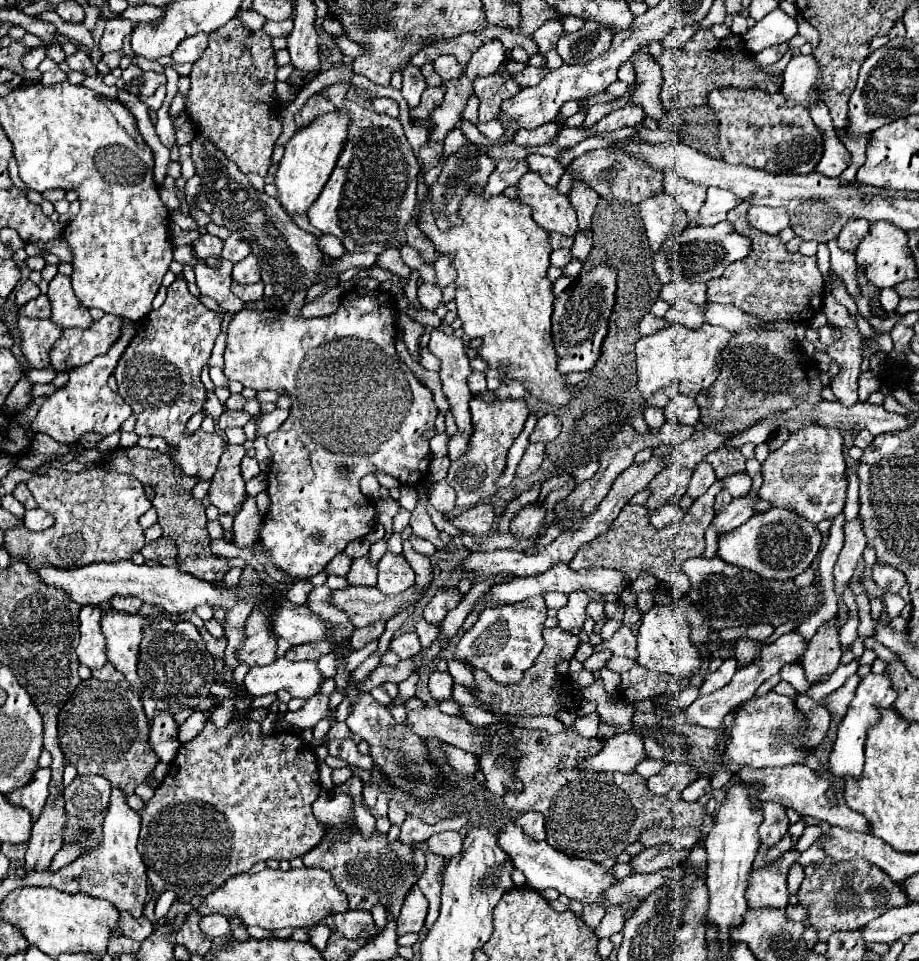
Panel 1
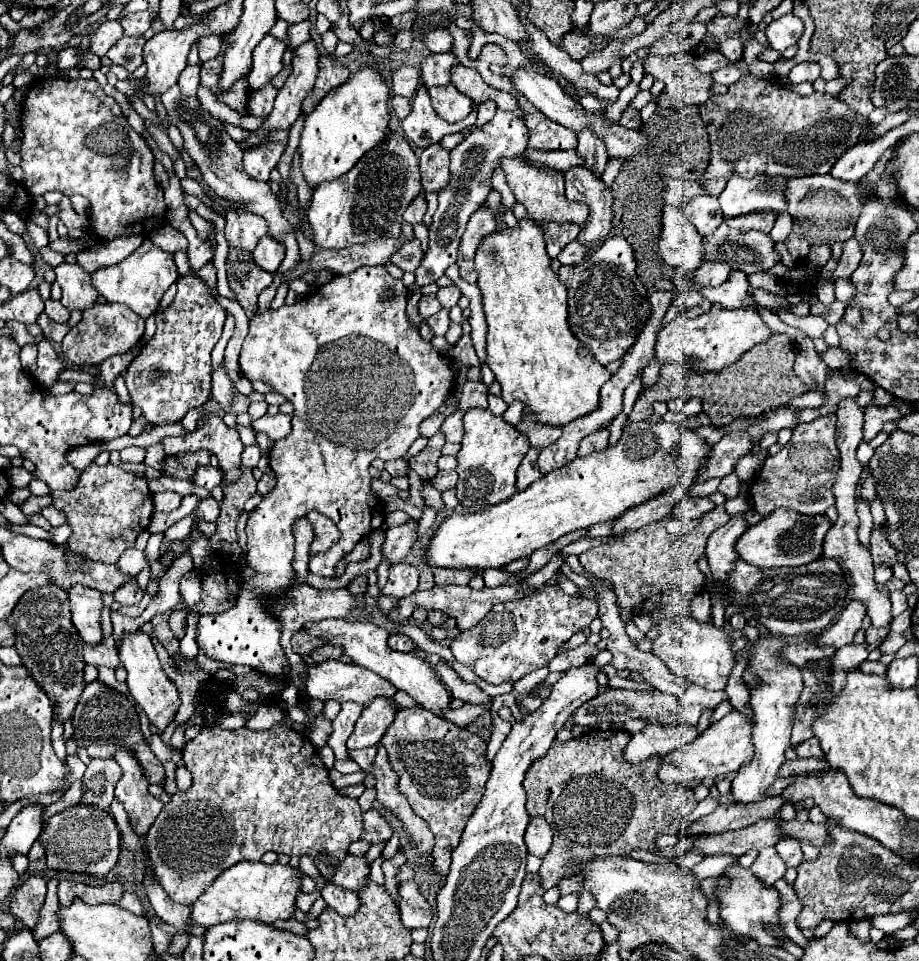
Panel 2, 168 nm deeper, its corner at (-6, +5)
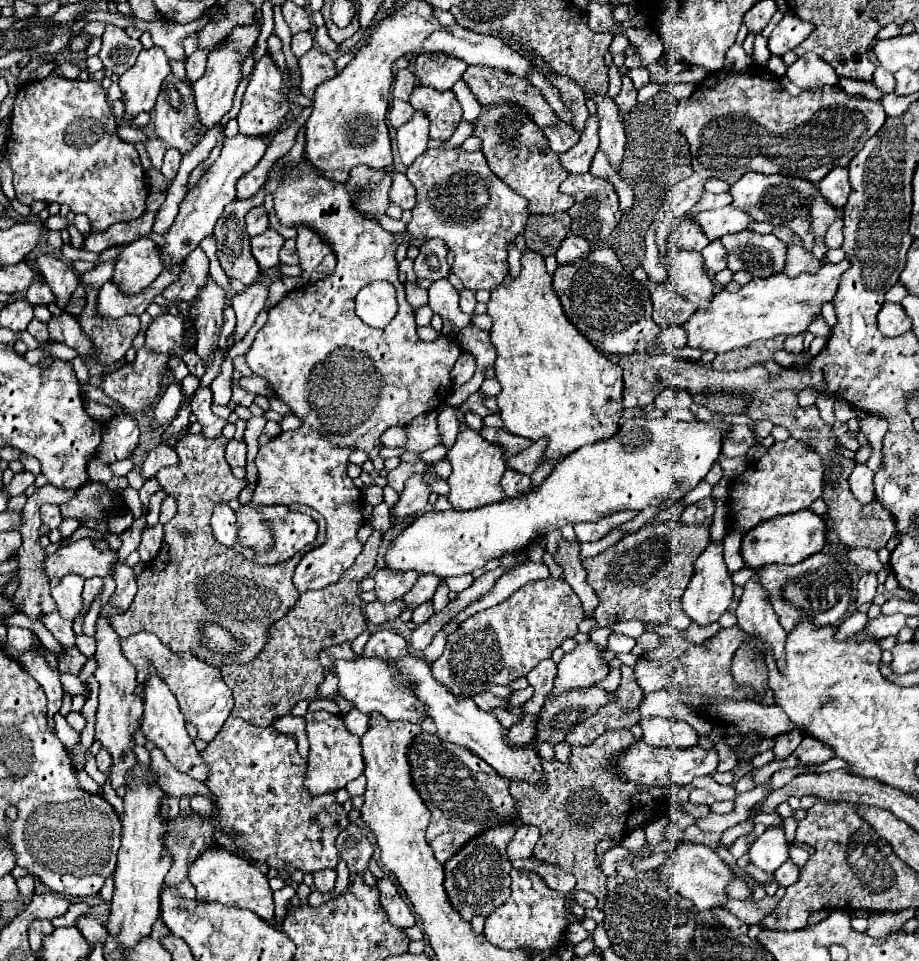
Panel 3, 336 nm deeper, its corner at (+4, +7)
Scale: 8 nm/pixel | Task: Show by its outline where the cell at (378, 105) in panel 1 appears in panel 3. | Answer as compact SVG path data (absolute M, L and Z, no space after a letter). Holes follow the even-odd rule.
M394 99L392 105L390 105L390 115L388 115L390 125L392 125L392 127L400 127L402 123L406 123L406 119L410 119L412 113L414 113L414 109L412 109L410 103Z

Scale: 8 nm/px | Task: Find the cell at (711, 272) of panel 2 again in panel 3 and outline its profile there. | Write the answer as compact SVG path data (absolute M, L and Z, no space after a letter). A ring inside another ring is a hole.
M720 239L708 243L702 249L702 257L704 257L704 269L706 269L706 273L714 275L714 273L726 269L726 249L722 247Z

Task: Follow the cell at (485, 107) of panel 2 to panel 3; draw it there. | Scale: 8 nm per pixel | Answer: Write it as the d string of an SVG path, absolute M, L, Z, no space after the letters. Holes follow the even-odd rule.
M460 123L454 134L443 144L443 149L449 149L460 146L473 133L473 125L470 123Z

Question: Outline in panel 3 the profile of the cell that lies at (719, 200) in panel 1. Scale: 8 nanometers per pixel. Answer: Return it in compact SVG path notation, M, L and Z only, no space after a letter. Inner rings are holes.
M746 171L736 183L730 185L734 209L746 211L748 215L752 215L754 221L774 223L774 217L780 217L780 223L788 225L794 233L800 233L800 239L810 239L808 223L806 223L806 203L810 203L810 191L816 191L816 185L806 183L804 179L786 177L780 173L764 175L754 171Z

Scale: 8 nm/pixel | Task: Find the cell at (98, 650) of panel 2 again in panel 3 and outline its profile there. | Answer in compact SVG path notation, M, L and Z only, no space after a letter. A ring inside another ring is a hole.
M54 611L54 615L46 615L46 619L42 621L62 647L76 647L76 633L72 631L72 621L62 619L58 611Z

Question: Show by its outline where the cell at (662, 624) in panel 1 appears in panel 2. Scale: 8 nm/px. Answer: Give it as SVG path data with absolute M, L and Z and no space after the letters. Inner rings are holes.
M682 617L682 619L662 621L658 625L658 631L660 637L654 641L652 653L660 657L674 675L712 691L726 687L726 681L736 665L736 653L732 651L734 639L724 627L714 627L710 623L704 625L692 617Z

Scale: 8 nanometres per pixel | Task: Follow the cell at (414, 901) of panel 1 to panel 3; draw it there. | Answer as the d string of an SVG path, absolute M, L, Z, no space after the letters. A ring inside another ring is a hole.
M384 877L384 879L378 879L376 887L380 889L380 899L382 899L382 907L386 909L388 913L388 919L392 925L398 925L402 929L406 927L412 927L414 925L414 915L410 911L410 907L406 905L406 901L400 897L394 881L390 877Z

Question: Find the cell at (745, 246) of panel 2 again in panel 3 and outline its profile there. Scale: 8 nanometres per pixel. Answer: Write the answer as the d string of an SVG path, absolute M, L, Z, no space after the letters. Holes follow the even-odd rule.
M740 231L734 235L720 237L728 251L728 269L744 269L752 277L770 277L782 271L786 261L786 247L780 239L760 235L754 231Z

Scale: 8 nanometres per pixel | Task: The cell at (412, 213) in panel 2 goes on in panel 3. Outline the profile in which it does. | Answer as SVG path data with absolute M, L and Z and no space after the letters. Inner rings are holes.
M394 171L392 173L392 189L390 189L390 201L402 209L416 207L416 191L414 185L406 179L404 173Z

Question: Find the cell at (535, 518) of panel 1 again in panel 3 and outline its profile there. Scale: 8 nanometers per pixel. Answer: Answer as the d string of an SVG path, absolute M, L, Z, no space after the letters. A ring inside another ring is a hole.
M634 417L620 423L618 433L610 439L584 445L570 455L566 455L552 473L538 485L530 487L516 497L502 499L480 509L470 511L428 511L414 519L410 527L406 527L388 547L386 551L386 567L392 571L418 571L418 573L434 573L442 579L450 575L472 573L478 567L484 567L492 559L502 559L518 549L526 549L534 539L544 537L554 529L562 529L564 525L576 525L582 521L598 521L616 511L642 511L650 505L660 505L662 501L678 501L688 491L692 491L698 481L706 477L712 463L718 459L722 449L722 439L730 425L720 421L678 421L672 417L662 419L646 419Z

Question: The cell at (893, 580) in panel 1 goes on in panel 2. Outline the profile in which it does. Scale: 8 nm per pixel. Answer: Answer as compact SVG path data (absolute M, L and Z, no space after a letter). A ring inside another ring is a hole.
M882 521L880 527L872 529L870 553L872 553L876 565L894 565L896 563L896 549L890 545L884 529L886 529L886 521Z

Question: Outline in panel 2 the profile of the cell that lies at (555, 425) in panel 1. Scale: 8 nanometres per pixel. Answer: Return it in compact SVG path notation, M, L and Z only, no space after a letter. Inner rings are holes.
M522 419L516 429L520 433L524 433L530 441L532 447L548 447L552 445L560 435L562 435L562 429L560 427L548 427L548 425L540 425L540 423L534 423L532 419Z

